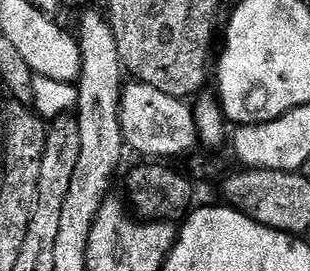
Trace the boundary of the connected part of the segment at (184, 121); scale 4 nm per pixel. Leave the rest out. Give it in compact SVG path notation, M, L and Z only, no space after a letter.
M133 81L131 85L125 85L118 98L123 145L136 154L145 154L148 160L172 160L168 158L191 155L198 146L198 122L193 107L187 101L166 96L166 92L158 92L158 88L150 88L142 82Z

